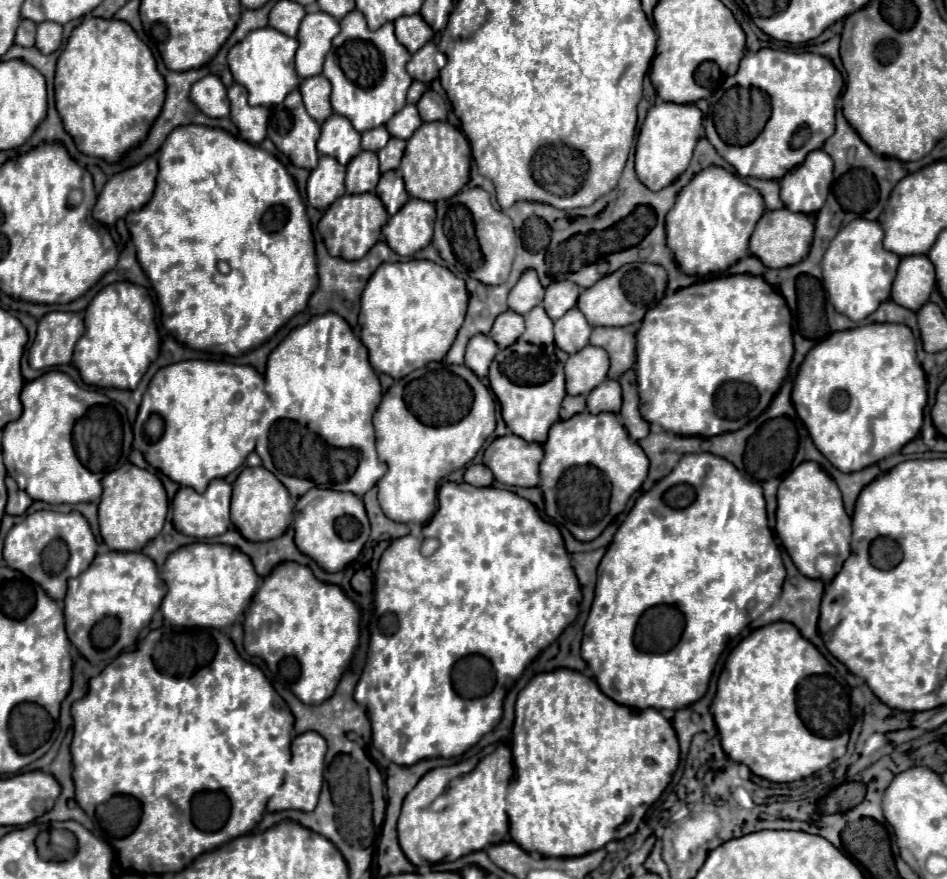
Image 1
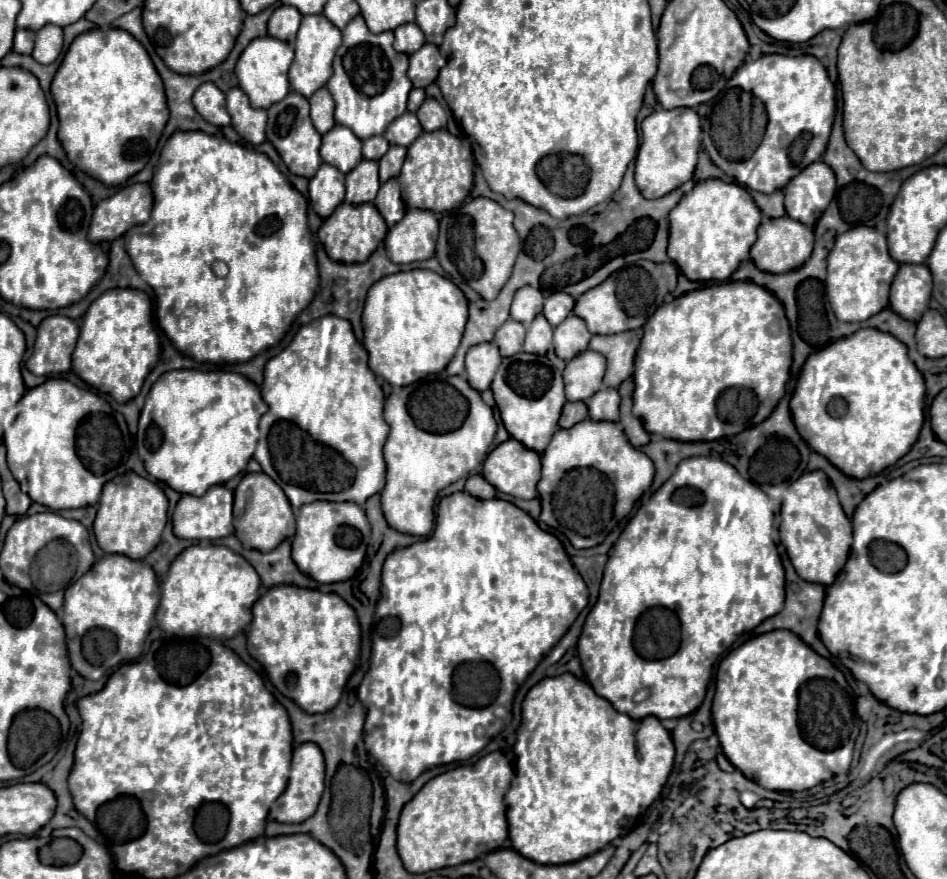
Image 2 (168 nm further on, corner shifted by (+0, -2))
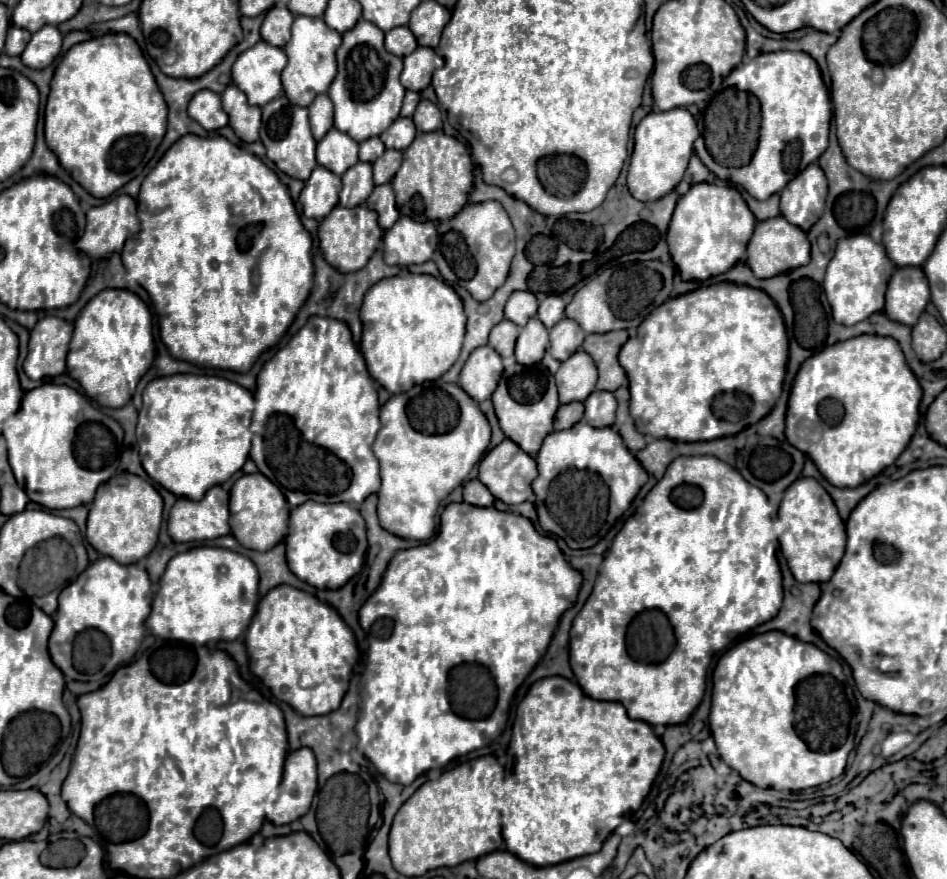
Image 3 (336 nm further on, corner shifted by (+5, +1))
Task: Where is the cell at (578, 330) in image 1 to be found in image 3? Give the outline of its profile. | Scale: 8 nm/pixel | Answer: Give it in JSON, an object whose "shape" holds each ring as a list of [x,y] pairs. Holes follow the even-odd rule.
{"shape":[[[563,318],[559,324],[555,324],[555,328],[549,330],[549,340],[551,340],[551,350],[549,350],[551,356],[563,362],[581,348],[585,332],[579,328],[575,320]]]}

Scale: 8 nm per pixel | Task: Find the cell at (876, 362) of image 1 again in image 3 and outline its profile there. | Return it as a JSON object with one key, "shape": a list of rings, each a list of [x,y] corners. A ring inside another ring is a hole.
{"shape":[[[861,334],[845,342],[827,345],[801,364],[789,394],[787,440],[805,452],[831,484],[839,488],[855,488],[891,466],[907,448],[920,418],[920,402],[921,386],[909,370],[897,340]]]}

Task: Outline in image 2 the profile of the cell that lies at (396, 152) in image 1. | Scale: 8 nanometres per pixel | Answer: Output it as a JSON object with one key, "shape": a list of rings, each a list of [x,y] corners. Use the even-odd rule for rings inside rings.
{"shape":[[[390,147],[388,153],[378,161],[380,163],[380,183],[386,183],[388,179],[398,177],[400,167],[406,157],[406,147]]]}

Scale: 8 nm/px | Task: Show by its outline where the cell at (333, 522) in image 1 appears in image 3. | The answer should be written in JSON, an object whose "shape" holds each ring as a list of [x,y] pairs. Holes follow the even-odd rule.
{"shape":[[[307,500],[291,510],[291,524],[285,544],[287,564],[299,580],[309,582],[319,590],[341,588],[363,566],[367,552],[365,520],[351,504],[319,504]]]}

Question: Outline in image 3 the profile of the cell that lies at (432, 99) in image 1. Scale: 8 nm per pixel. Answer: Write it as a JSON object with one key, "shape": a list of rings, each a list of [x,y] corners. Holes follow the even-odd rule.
{"shape":[[[429,100],[419,102],[419,106],[417,106],[415,114],[413,114],[413,120],[415,120],[417,130],[421,130],[421,132],[433,132],[433,130],[441,128],[441,112]]]}

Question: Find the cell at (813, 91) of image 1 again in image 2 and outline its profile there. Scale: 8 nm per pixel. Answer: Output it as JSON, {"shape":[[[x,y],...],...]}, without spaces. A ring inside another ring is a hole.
{"shape":[[[766,54],[756,61],[744,63],[734,73],[734,77],[727,82],[727,88],[734,87],[754,93],[768,111],[768,129],[762,143],[748,161],[740,163],[726,161],[716,151],[708,130],[704,132],[702,145],[706,147],[710,161],[726,175],[734,177],[738,183],[754,191],[770,195],[778,189],[784,189],[794,175],[808,167],[808,163],[814,163],[822,157],[834,123],[834,85],[828,79],[824,65],[818,59],[812,59],[812,55],[790,57],[784,54]]]}

